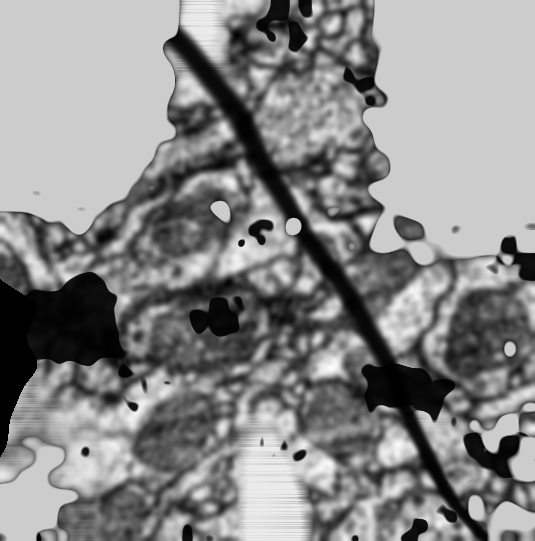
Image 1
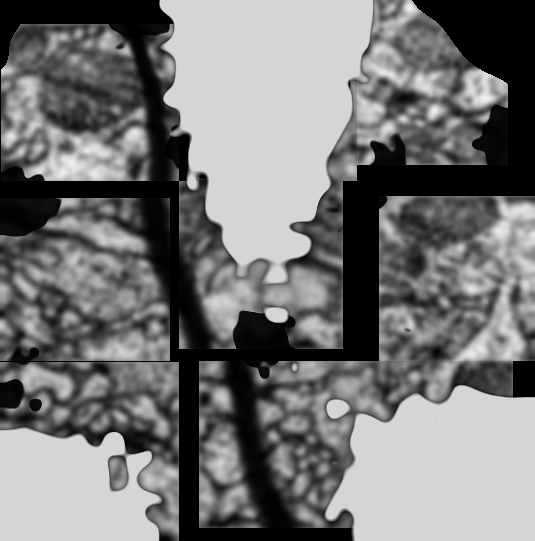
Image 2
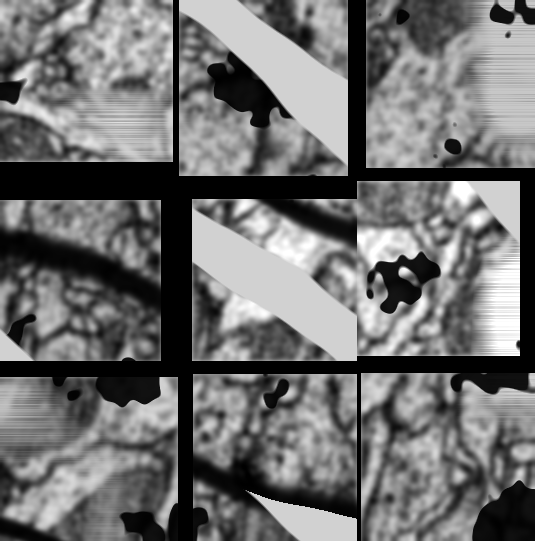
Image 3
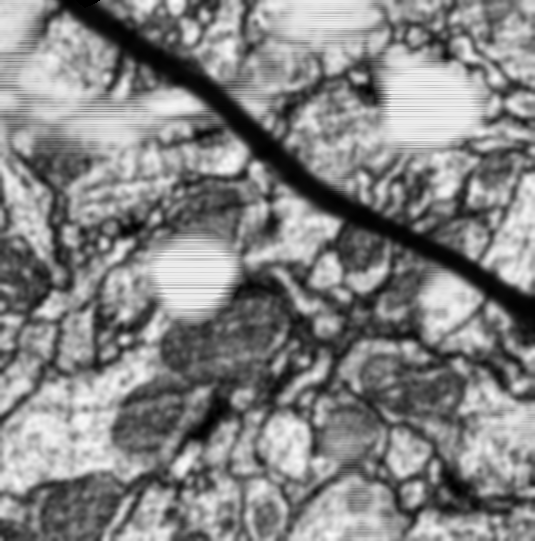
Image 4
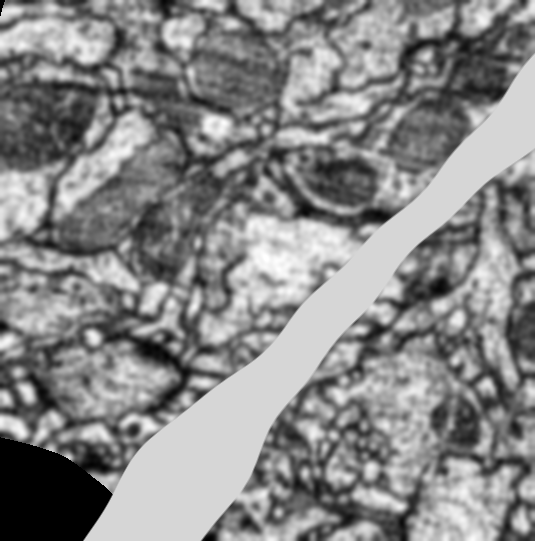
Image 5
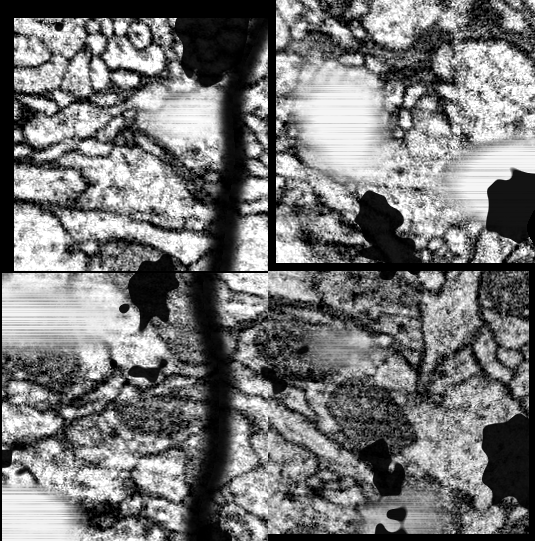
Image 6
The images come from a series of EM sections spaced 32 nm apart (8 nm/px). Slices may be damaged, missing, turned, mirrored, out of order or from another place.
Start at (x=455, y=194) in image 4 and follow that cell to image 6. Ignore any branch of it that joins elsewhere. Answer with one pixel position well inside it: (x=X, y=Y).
(x=133, y=182)

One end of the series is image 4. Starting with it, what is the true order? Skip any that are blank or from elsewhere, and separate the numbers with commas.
4, 1, 3, 6, 2, 5

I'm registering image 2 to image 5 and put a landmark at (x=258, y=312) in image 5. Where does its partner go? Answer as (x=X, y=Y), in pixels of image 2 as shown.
(x=227, y=343)

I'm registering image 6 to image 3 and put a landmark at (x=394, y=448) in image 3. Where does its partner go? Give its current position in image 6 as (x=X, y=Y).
(x=105, y=205)

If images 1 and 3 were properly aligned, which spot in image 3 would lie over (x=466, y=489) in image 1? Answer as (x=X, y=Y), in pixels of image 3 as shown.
(x=263, y=430)

